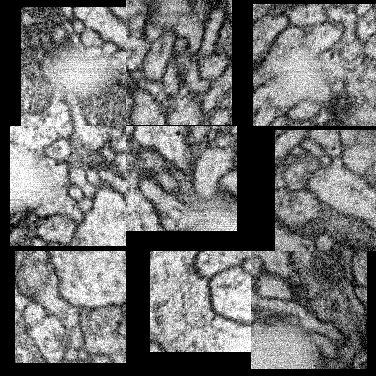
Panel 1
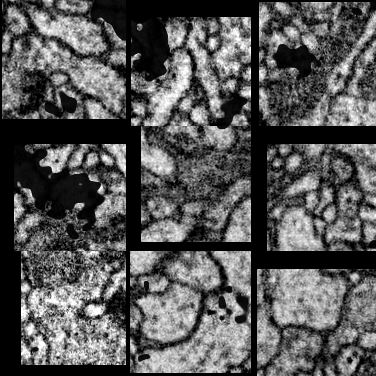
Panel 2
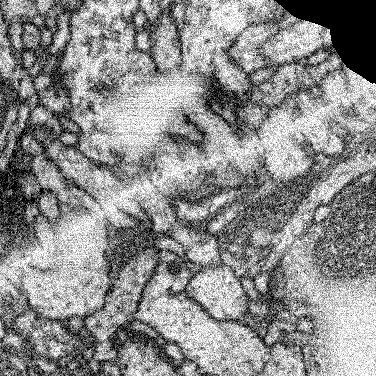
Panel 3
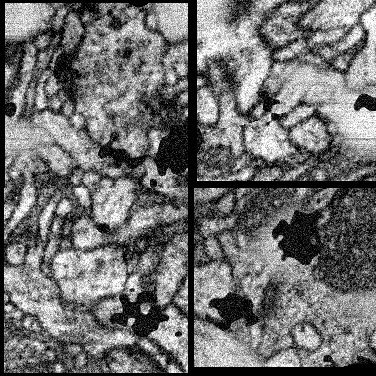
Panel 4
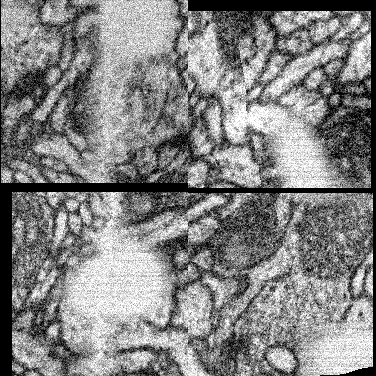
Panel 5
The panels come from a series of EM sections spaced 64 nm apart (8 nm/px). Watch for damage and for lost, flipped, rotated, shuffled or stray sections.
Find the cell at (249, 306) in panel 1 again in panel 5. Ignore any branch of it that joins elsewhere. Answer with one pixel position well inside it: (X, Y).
(188, 311)

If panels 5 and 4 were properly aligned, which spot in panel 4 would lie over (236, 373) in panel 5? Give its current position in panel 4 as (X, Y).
(260, 348)

